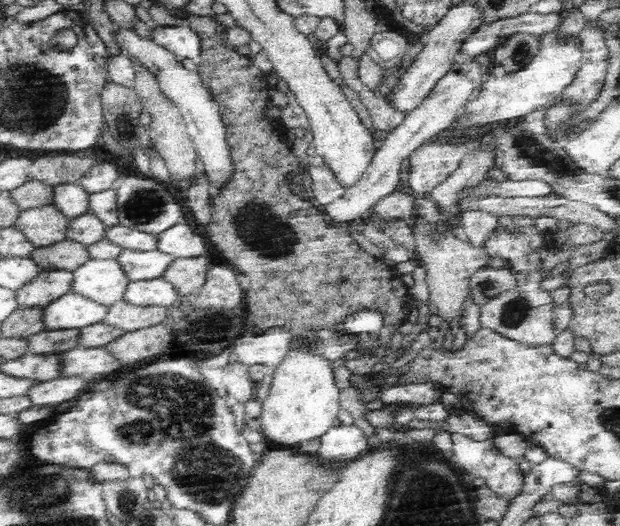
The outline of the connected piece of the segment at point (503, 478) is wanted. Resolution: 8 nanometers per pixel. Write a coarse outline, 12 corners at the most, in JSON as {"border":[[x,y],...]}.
{"border":[[452,433],[459,472],[484,478],[508,506],[524,490],[520,460],[506,457],[494,437]]}

